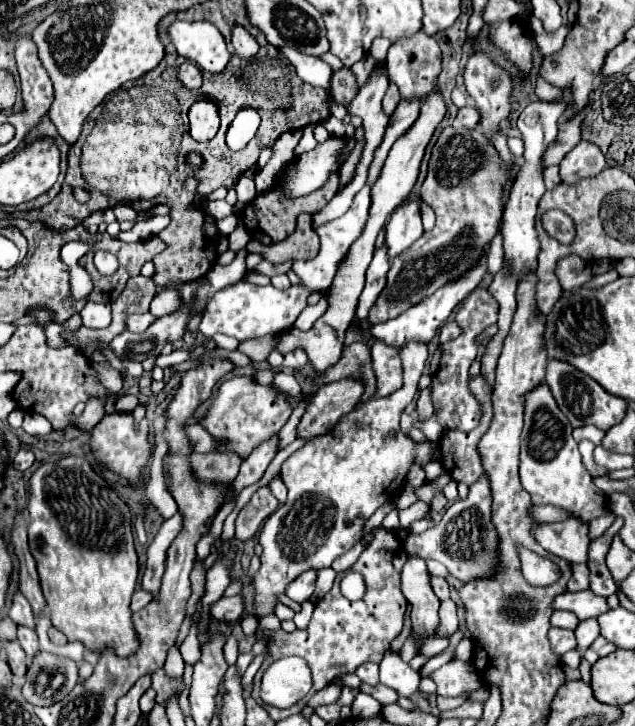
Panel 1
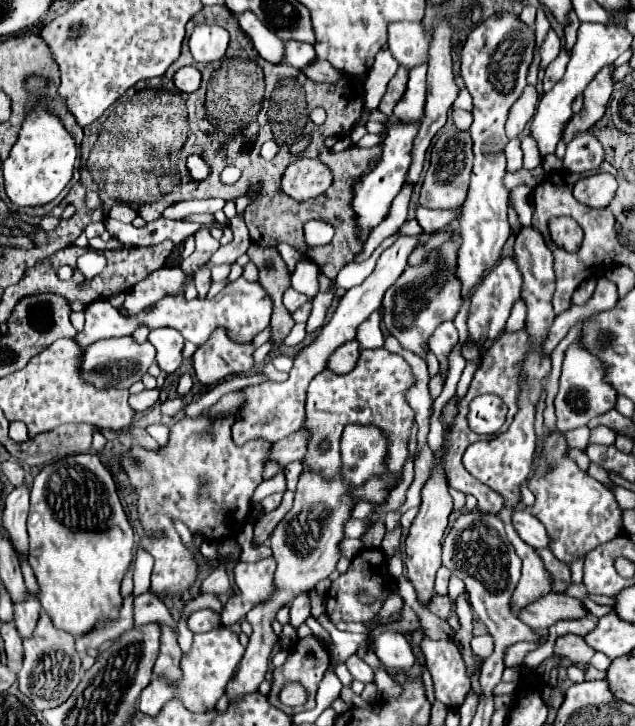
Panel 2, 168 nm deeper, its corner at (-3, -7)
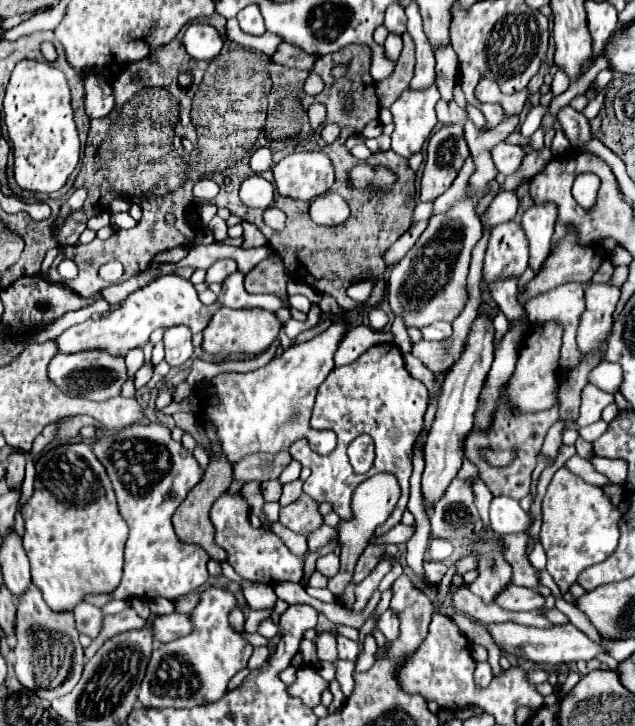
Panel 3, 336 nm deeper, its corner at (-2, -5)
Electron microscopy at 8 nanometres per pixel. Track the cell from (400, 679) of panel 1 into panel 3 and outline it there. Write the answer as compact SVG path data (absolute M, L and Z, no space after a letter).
M387 609L379 619L379 629L387 637L387 641L395 641L399 637L399 615L393 609Z

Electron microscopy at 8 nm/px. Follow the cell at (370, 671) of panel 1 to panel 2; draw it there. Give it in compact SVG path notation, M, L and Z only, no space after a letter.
M358 655L348 657L346 667L348 667L348 671L352 673L354 679L358 679L362 683L374 683L374 669L370 665L366 665Z

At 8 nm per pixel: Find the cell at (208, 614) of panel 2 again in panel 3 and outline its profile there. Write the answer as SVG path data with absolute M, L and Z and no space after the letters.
M161 615L151 621L151 633L157 643L169 643L185 633L189 633L189 615Z

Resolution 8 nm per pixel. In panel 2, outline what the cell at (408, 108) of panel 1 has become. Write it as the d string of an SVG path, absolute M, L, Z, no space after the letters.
M416 67L410 73L404 97L394 107L394 117L398 117L398 121L408 125L418 123L422 119L424 101L426 101L426 67Z

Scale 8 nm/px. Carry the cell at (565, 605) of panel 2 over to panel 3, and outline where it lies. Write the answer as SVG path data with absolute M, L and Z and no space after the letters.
M513 583L507 585L501 593L497 593L493 601L509 611L537 611L545 603L545 599L535 589L519 587Z

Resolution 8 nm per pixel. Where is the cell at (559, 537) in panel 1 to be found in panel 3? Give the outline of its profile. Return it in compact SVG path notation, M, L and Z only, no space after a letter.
M493 497L489 517L495 533L517 533L529 527L529 515L511 497Z

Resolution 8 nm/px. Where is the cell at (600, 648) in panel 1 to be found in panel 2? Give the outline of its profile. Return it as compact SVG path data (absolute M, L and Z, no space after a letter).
M564 635L564 637L556 639L554 653L558 653L564 659L568 659L570 663L582 665L582 663L588 663L590 657L596 651L582 637L578 637L578 635Z

